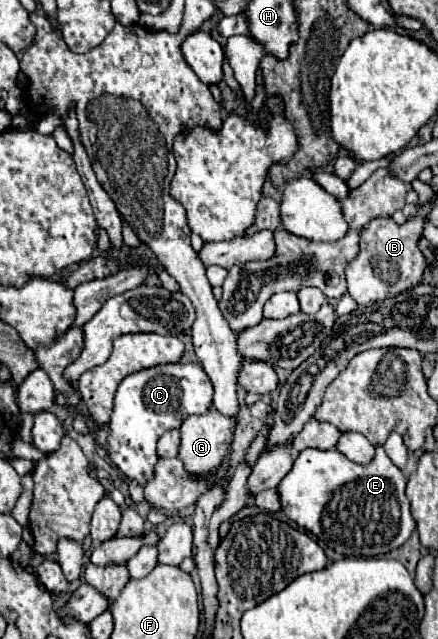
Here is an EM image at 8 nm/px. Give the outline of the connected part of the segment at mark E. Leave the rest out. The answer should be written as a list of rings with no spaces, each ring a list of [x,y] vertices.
[[[376,447],[376,457],[368,465],[356,465],[346,459],[340,451],[318,451],[304,449],[296,459],[292,471],[280,481],[278,493],[282,501],[282,511],[288,519],[292,519],[298,527],[314,533],[322,543],[332,547],[336,553],[354,555],[354,557],[376,557],[384,555],[392,549],[404,545],[412,531],[416,529],[416,521],[410,515],[410,503],[404,495],[406,479],[402,471],[392,465],[382,447]]]

